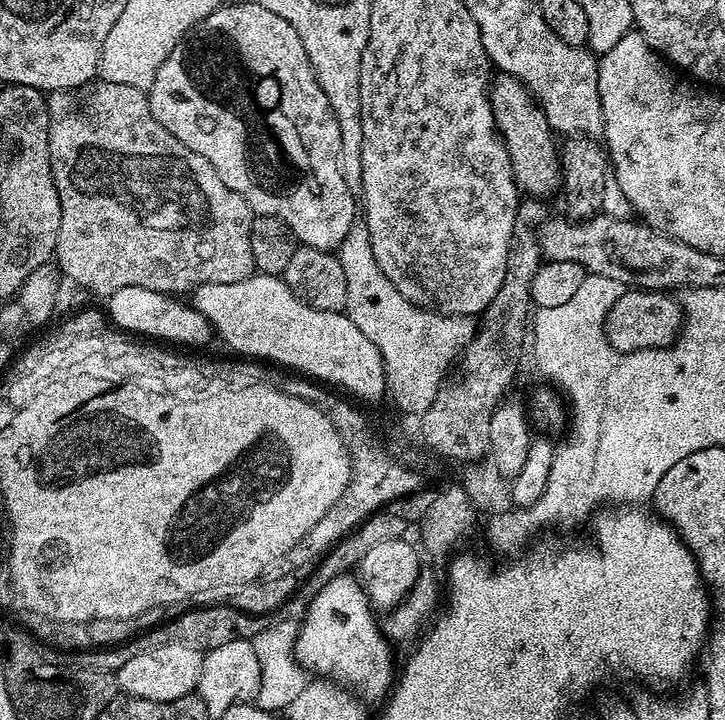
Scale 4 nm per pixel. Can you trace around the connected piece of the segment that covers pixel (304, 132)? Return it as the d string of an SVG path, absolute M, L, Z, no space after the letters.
M251 2L244 4L225 3L218 10L214 10L202 22L195 24L184 37L170 50L166 62L158 70L151 88L147 89L150 110L178 142L190 146L194 154L202 154L214 170L218 170L218 178L234 190L234 194L242 194L257 216L272 215L281 219L296 236L303 247L317 248L323 252L332 252L339 249L340 244L350 234L358 220L358 200L353 189L349 188L346 178L342 178L340 169L340 135L338 134L338 118L334 118L334 110L330 110L330 102L326 102L326 94L322 94L322 86L318 86L318 78L310 66L310 58L306 58L306 49L302 46L302 38L298 38L294 26L286 22L286 18L278 18L278 14L254 6Z

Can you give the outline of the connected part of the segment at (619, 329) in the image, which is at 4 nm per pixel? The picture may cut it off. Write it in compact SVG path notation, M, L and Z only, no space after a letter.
M624 290L616 301L611 301L604 320L604 333L609 342L620 352L645 352L648 348L668 348L676 341L682 327L682 309L664 290Z

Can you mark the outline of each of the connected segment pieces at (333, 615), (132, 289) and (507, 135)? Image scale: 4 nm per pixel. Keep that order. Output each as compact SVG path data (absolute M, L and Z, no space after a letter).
M355 575L334 577L310 602L308 611L299 621L296 634L297 662L313 677L343 684L361 701L383 701L392 690L398 668L392 665L393 645L384 635L375 614L364 585Z
M122 286L122 290L114 290L114 294L107 297L106 316L117 328L129 334L135 334L140 338L151 338L156 342L167 342L172 346L204 344L208 339L213 339L211 322L192 306L187 303L184 305L180 300L183 299L167 292L146 290L142 286Z
M503 74L493 79L490 95L496 130L504 137L504 145L510 154L517 188L532 198L545 198L544 196L552 196L555 192L557 195L562 188L561 149L539 103L525 84L512 76Z

